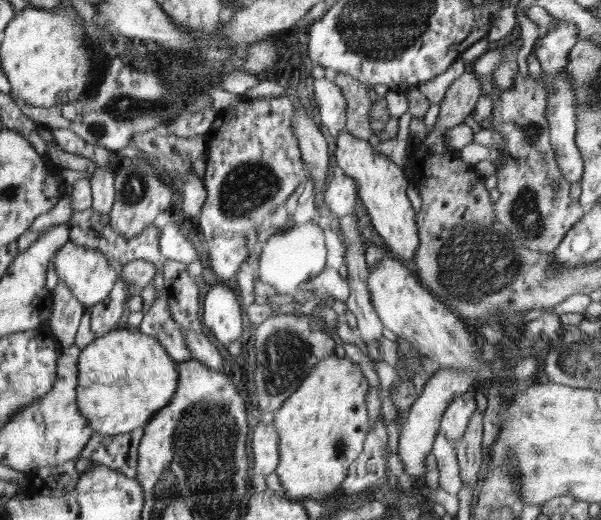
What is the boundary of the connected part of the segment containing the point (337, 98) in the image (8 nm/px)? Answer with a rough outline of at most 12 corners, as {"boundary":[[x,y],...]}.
{"boundary":[[328,75],[314,81],[324,128],[342,131],[347,100]]}

